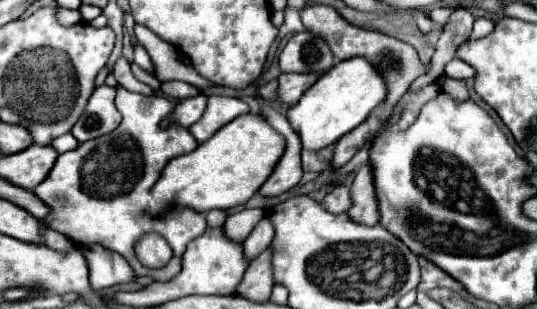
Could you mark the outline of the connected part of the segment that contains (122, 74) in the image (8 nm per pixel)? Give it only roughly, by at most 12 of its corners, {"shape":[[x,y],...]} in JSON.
{"shape":[[124,57],[114,67],[114,77],[128,91],[152,95],[152,89],[132,75]]}

